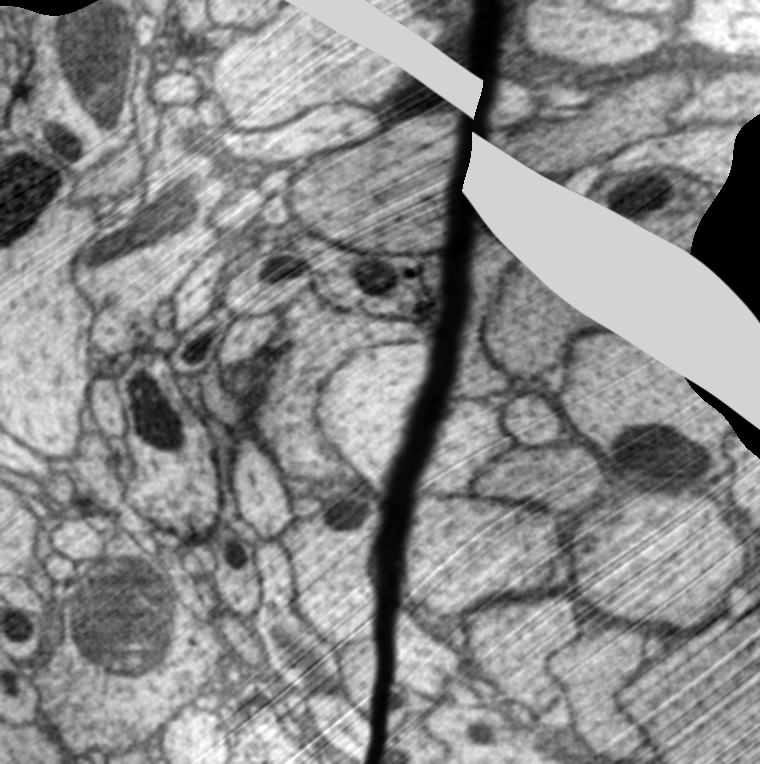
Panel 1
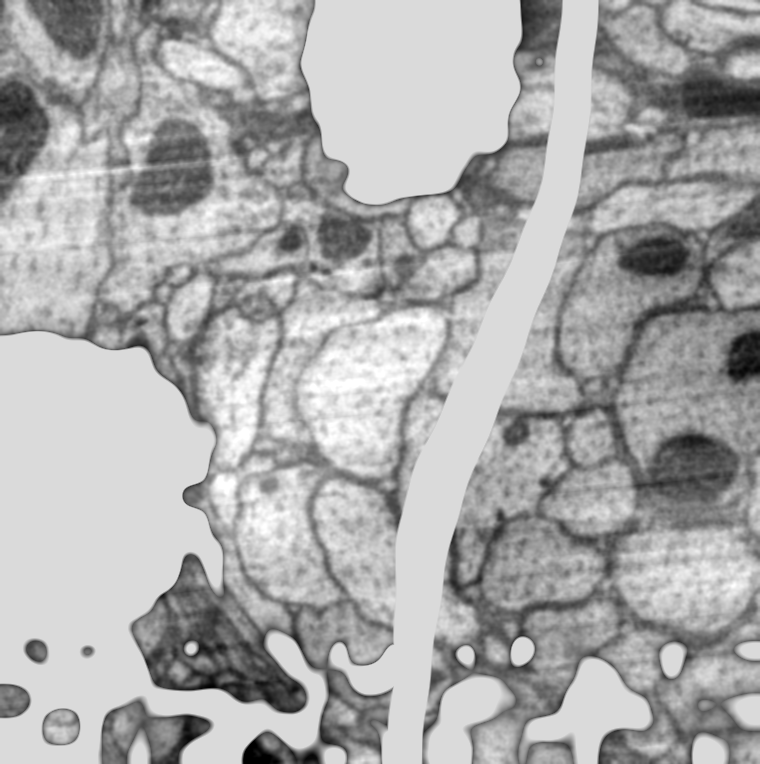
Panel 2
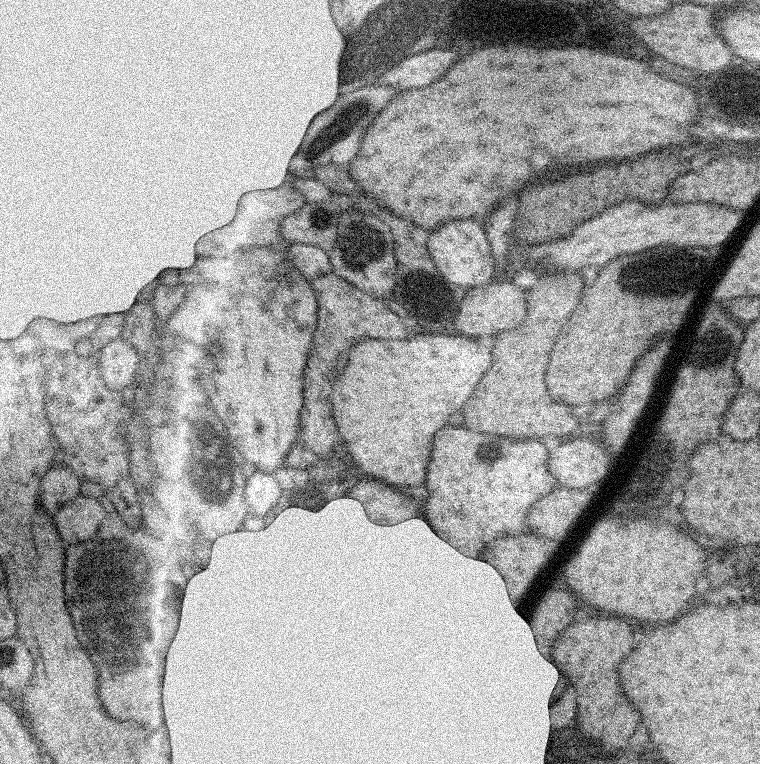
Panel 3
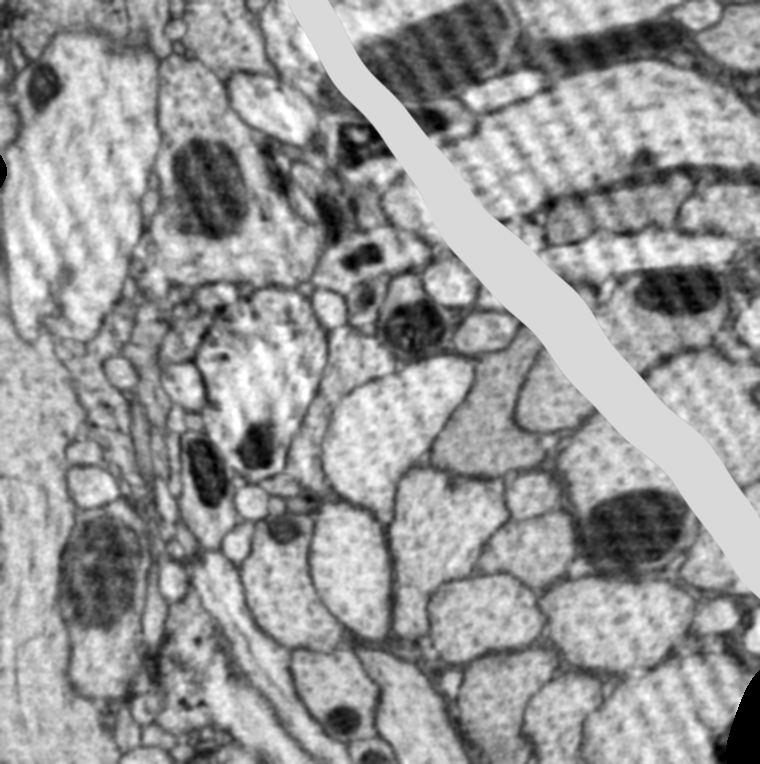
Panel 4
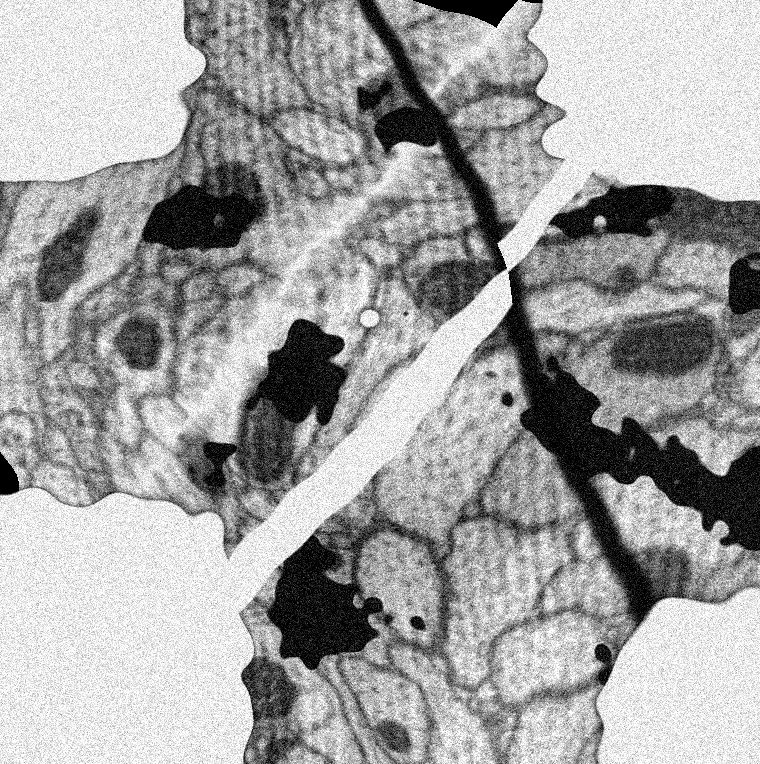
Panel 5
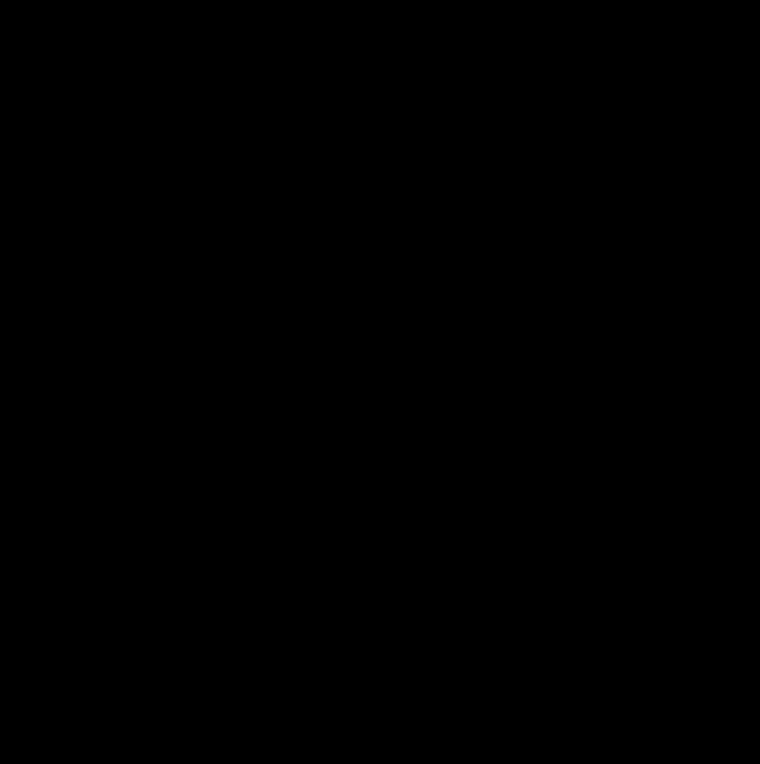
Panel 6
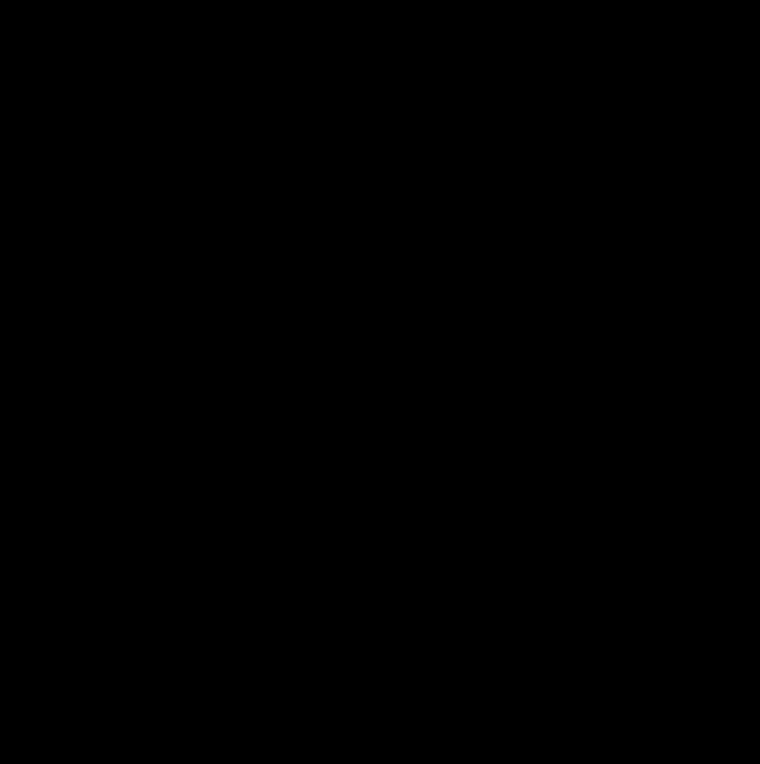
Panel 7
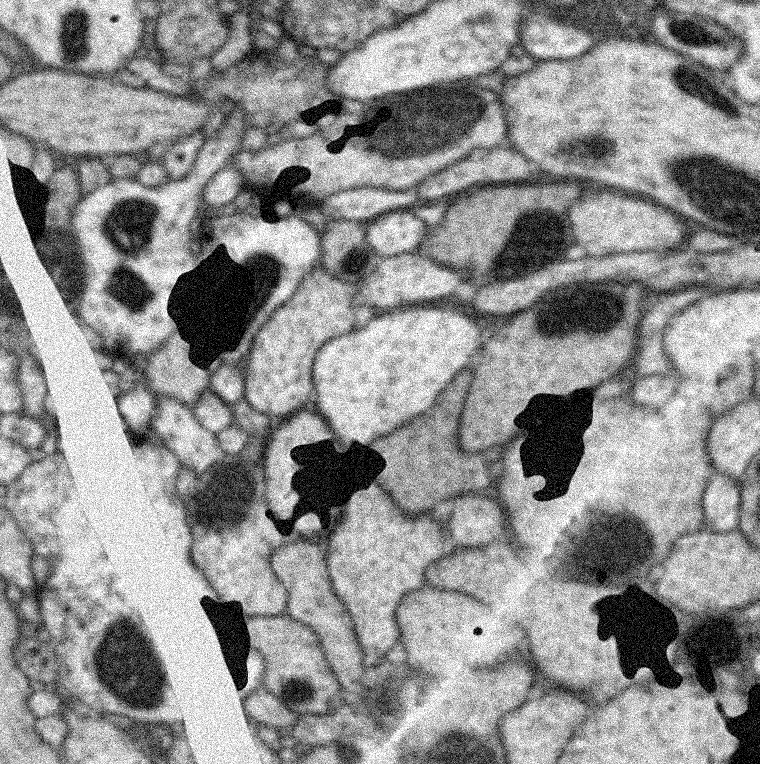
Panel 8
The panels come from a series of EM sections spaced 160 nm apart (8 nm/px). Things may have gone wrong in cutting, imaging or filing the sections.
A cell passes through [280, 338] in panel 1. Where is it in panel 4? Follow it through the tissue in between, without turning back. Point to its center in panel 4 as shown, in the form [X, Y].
[352, 361]

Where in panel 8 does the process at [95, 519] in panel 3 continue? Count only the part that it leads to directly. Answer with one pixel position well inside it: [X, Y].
[6, 461]

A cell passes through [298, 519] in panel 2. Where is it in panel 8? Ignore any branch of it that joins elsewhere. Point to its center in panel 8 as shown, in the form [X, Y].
[235, 530]

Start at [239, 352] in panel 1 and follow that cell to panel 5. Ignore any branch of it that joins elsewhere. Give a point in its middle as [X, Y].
[386, 256]

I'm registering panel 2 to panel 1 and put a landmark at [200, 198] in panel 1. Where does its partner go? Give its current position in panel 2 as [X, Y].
[197, 170]

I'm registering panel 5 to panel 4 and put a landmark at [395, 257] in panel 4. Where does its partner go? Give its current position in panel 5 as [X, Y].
[436, 221]

